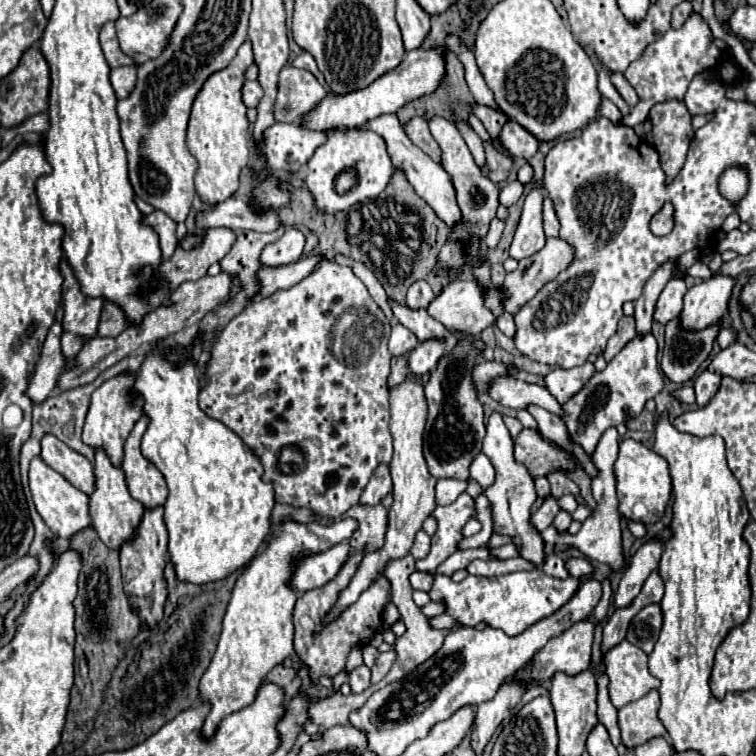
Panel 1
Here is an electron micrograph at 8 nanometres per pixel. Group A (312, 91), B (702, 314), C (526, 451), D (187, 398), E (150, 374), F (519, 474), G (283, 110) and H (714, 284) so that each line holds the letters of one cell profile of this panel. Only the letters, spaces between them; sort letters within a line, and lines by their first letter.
A G
B H
C
D E
F

